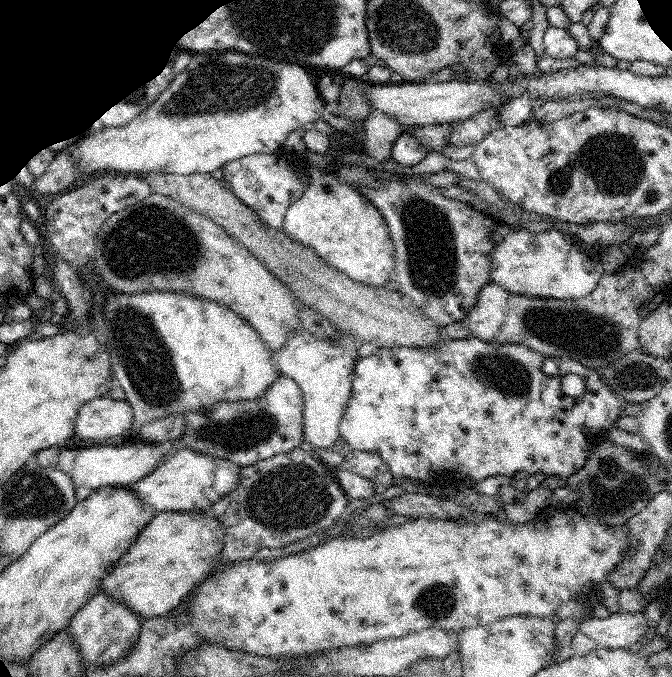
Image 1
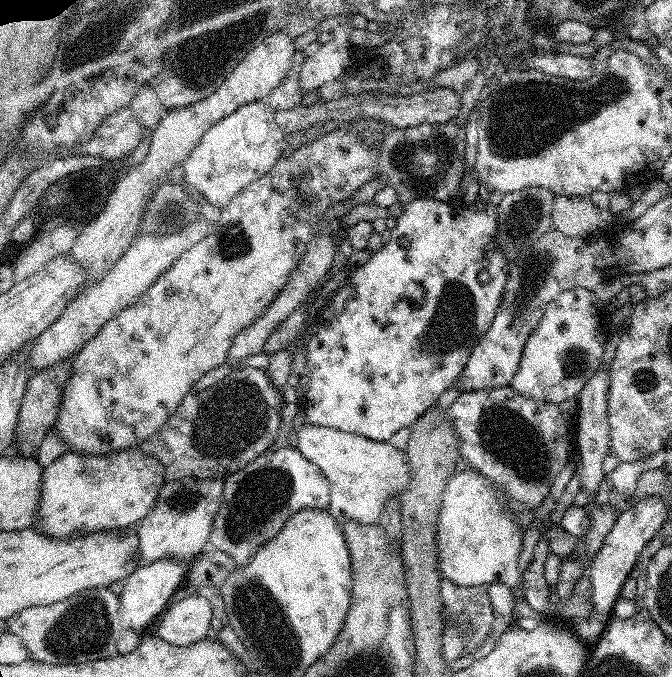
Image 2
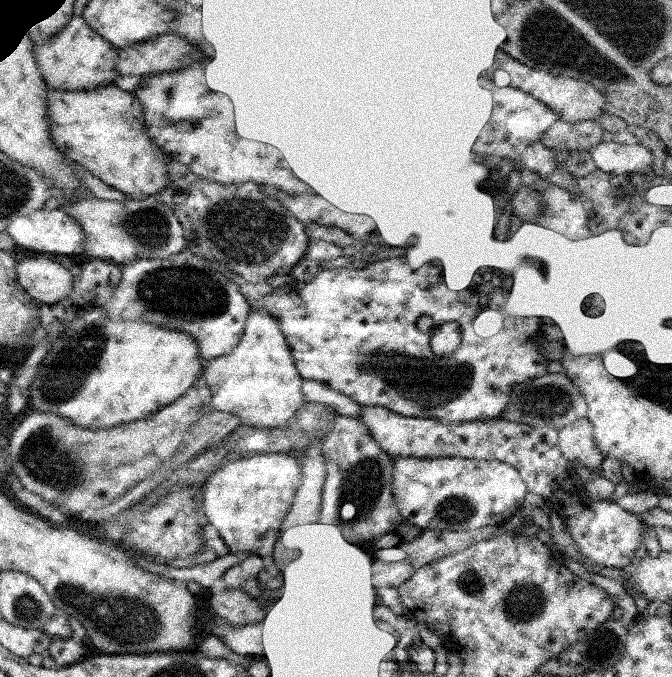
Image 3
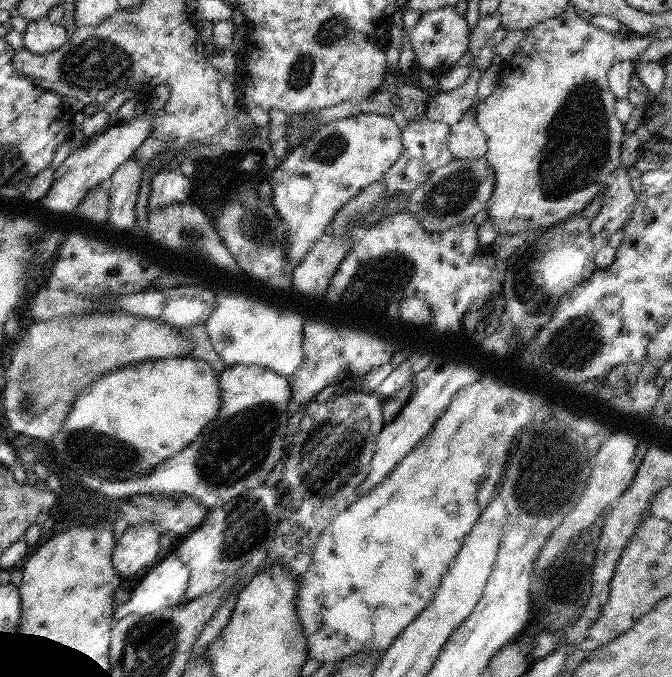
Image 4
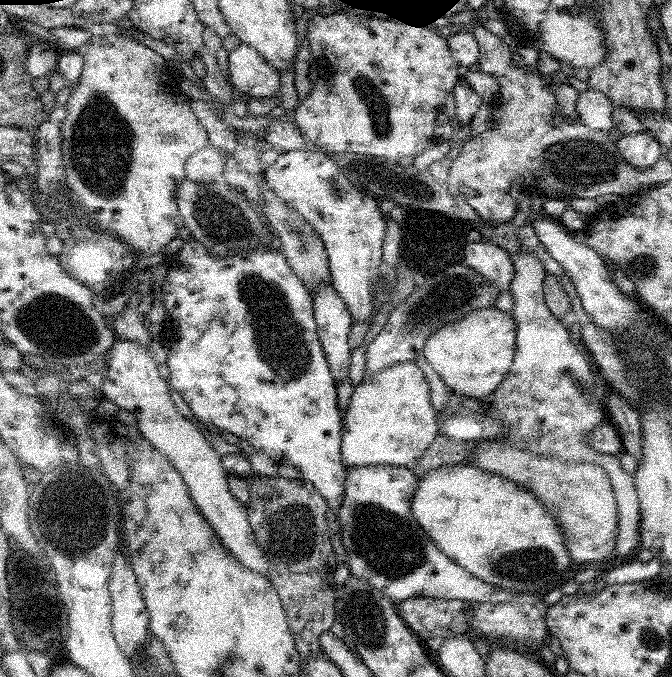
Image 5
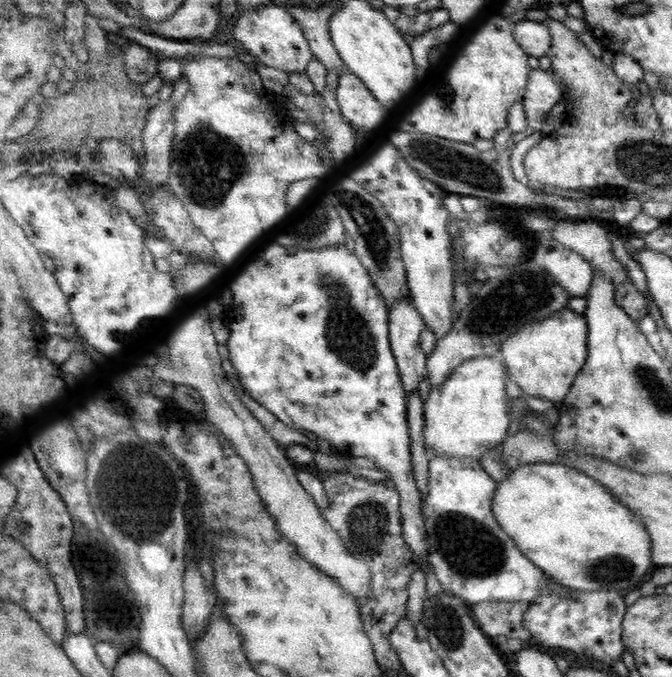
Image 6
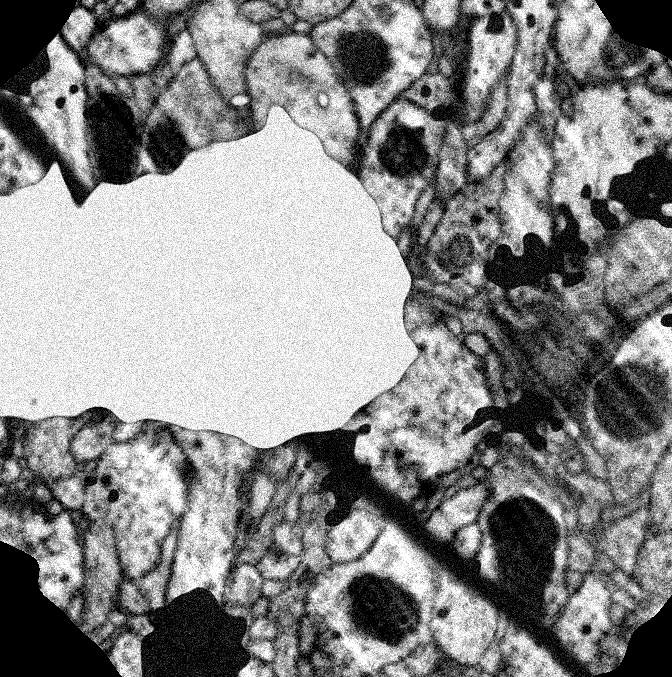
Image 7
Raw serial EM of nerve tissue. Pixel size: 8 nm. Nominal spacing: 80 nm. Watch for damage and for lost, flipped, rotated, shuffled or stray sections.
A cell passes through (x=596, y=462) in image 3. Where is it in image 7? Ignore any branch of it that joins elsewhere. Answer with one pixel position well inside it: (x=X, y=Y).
(x=349, y=536)

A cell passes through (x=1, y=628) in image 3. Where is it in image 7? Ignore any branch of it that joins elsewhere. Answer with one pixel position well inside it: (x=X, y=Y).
(x=78, y=25)

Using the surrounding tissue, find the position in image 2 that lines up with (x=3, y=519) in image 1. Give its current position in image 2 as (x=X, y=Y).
(x=49, y=643)

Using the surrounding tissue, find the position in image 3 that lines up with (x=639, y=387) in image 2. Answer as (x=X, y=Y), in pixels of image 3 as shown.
(x=461, y=581)

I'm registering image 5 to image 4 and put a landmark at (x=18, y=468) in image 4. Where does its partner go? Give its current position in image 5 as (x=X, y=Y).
(x=592, y=594)

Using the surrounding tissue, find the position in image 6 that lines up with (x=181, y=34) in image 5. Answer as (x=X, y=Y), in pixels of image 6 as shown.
(x=285, y=52)

